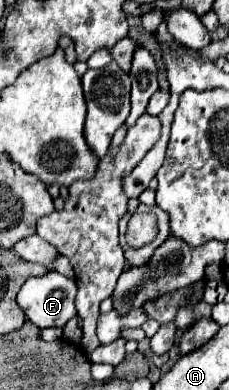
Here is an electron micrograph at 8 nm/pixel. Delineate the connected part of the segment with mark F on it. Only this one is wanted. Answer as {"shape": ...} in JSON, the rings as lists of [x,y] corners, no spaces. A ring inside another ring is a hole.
{"shape":[[[58,271],[30,277],[18,291],[18,305],[36,327],[64,327],[74,315],[76,281]]]}

